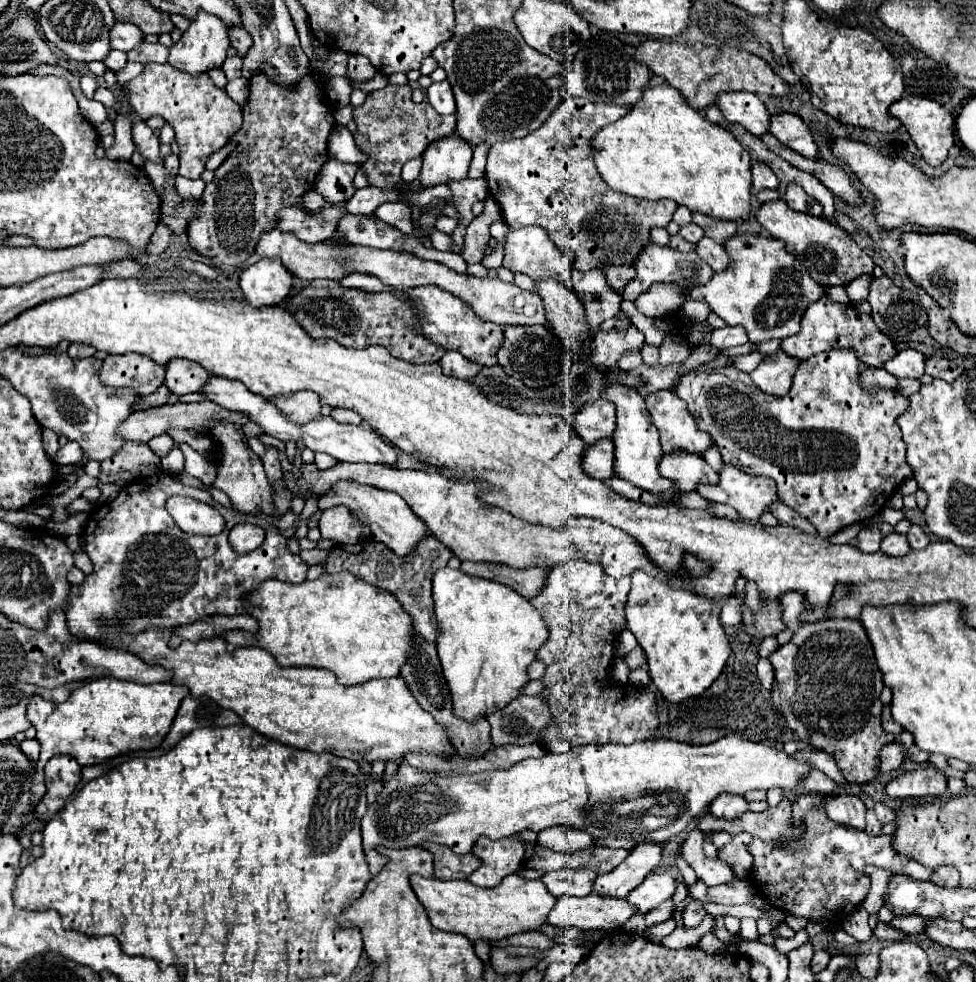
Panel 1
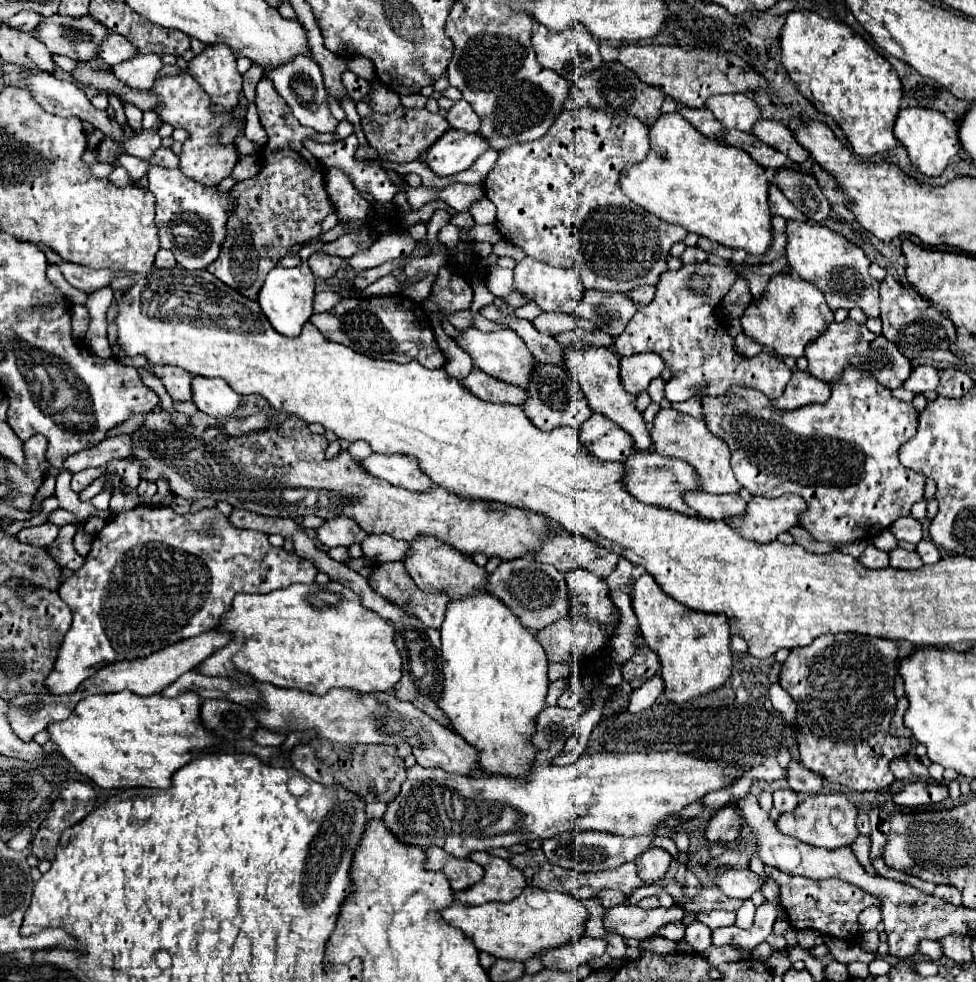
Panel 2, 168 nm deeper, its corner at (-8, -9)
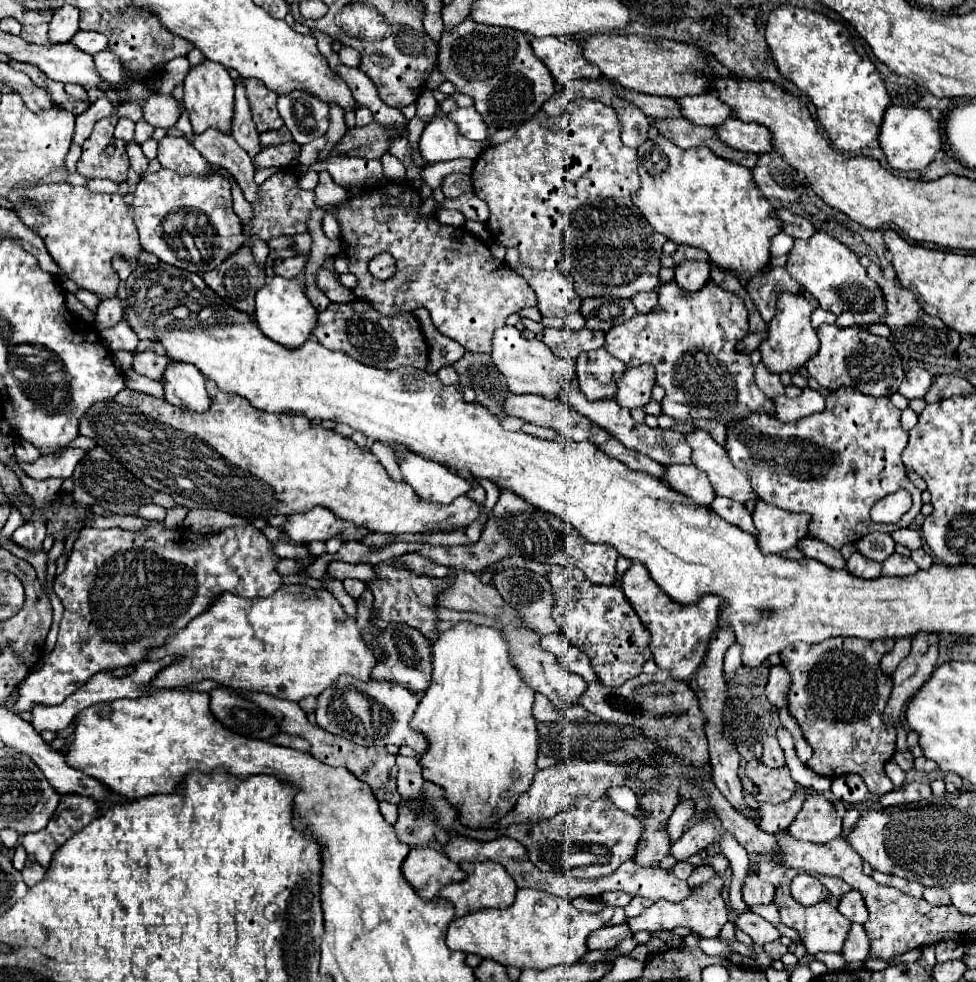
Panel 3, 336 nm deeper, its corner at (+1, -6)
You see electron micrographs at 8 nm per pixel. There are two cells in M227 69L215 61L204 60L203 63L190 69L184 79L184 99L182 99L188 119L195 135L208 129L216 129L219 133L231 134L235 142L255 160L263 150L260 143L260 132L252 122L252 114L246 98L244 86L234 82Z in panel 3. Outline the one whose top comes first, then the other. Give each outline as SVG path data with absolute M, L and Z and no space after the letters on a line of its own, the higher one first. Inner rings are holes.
M204 60L200 65L190 69L184 79L182 101L188 111L188 119L195 135L202 134L208 129L231 134L235 112L235 82L230 77L228 70L215 61Z
M235 82L235 112L232 121L231 136L235 142L255 160L263 150L260 143L260 132L252 122L252 114L246 98L244 86Z

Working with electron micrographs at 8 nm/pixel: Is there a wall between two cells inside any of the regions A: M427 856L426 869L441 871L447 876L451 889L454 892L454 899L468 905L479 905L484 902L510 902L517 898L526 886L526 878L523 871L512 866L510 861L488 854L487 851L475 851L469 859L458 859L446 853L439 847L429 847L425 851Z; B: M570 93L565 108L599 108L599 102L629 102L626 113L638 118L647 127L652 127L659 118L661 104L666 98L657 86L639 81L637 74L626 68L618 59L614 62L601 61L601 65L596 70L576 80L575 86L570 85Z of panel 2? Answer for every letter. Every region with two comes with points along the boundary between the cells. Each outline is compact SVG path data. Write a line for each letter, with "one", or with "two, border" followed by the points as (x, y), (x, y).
A: two, border (468, 859), (476, 861), (484, 869), (482, 878), (464, 890), (454, 893)
B: one

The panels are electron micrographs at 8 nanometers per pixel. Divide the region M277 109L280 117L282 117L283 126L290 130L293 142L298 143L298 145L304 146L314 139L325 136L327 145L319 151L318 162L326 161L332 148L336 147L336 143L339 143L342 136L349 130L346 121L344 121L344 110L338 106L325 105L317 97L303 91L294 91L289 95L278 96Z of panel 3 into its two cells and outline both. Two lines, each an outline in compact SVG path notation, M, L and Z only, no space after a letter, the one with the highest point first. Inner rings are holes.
M294 91L289 95L280 95L277 109L293 137L293 142L304 146L314 139L325 136L329 129L329 105L303 91Z
M329 106L329 129L325 133L327 145L319 151L318 162L326 161L332 148L336 147L336 143L339 143L342 136L348 132L349 128L344 121L344 113L344 110L341 110L338 106Z

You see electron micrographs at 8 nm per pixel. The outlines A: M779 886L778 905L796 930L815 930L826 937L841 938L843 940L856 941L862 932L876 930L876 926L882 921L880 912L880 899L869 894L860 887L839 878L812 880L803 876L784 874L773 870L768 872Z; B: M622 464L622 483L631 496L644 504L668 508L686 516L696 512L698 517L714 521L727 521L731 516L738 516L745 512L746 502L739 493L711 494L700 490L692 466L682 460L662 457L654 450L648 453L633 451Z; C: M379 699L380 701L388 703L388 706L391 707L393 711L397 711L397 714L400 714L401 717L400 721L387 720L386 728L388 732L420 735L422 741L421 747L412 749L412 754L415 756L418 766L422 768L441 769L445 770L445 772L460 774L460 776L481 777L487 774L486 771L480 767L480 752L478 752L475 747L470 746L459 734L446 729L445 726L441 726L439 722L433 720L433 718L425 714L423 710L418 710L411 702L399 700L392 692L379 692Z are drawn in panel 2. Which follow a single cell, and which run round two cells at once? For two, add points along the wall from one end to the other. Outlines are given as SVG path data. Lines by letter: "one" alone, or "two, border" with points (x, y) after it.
A: two, border (879, 907), (875, 905), (867, 907), (857, 917), (861, 931)
B: two, border (699, 489), (688, 489), (681, 495), (682, 499), (694, 511)
C: one

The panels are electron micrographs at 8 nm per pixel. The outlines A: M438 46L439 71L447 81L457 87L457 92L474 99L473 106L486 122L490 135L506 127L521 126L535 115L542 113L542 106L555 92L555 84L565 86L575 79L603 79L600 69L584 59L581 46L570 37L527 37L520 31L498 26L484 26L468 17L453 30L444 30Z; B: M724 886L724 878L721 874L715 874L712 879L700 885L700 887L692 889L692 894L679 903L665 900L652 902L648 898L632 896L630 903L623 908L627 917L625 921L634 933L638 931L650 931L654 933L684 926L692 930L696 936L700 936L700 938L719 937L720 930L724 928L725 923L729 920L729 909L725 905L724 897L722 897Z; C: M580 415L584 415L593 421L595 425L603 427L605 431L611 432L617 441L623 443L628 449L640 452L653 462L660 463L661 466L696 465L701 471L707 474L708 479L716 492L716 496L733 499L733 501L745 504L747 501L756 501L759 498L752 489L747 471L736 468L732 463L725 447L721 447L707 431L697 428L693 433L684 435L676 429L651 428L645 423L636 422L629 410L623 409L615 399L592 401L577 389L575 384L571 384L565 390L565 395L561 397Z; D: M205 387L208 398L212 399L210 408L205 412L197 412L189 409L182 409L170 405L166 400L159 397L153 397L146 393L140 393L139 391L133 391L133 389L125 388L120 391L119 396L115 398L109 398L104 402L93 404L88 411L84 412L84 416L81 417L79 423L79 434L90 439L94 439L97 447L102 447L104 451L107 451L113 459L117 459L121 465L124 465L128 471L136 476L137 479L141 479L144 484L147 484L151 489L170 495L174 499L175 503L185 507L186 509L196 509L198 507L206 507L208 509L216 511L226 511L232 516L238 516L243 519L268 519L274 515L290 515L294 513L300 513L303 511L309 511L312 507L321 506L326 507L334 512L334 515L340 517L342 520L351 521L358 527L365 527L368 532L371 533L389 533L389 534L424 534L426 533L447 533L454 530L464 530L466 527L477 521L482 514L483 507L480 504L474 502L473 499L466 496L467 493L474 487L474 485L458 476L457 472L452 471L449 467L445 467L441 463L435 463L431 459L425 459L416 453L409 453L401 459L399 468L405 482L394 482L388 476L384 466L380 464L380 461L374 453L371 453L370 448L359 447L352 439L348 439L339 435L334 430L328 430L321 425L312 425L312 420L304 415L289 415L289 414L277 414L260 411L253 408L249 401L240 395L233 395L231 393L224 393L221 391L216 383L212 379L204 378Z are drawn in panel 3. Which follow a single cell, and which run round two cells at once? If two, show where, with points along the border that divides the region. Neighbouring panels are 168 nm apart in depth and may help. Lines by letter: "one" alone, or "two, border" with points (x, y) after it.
A: two, border (529, 37), (528, 42), (533, 53), (543, 62), (555, 83)
B: two, border (652, 904), (640, 914), (627, 918)
C: two, border (685, 435), (684, 438), (692, 450), (691, 460), (693, 464)
D: two, border (404, 482), (407, 482), (420, 497), (436, 502), (448, 503), (458, 496), (465, 496)

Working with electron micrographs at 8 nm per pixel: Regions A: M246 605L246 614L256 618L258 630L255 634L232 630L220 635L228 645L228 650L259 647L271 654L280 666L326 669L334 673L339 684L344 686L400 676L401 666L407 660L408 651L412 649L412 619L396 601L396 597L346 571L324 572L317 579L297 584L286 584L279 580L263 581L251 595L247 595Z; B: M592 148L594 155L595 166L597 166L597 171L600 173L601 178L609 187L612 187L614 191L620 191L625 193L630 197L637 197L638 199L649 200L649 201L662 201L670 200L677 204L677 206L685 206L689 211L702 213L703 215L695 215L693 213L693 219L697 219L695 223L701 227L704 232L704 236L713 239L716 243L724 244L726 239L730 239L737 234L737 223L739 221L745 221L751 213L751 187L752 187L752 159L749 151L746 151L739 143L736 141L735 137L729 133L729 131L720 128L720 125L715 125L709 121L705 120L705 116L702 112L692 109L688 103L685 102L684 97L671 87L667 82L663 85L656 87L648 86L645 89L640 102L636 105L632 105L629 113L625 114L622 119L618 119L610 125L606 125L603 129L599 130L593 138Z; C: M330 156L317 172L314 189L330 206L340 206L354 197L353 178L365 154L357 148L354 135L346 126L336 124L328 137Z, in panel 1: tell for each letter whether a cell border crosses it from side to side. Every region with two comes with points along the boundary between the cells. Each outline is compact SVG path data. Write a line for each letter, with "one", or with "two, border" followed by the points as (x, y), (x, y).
A: one
B: two, border (703, 215), (720, 218), (737, 222)
C: two, border (330, 158), (334, 157), (357, 164)

